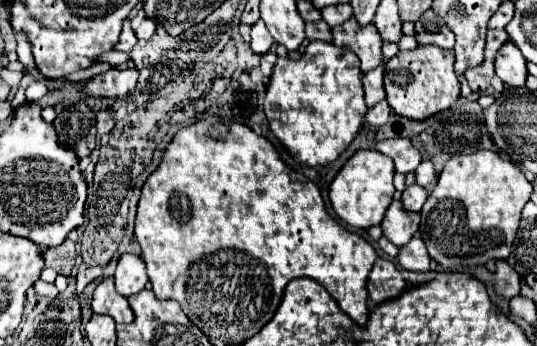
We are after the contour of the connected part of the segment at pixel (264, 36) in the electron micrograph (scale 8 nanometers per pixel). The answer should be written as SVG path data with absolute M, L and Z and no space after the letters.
M258 20L254 26L252 26L252 42L250 42L250 48L256 52L256 54L264 54L270 50L274 38L270 38L270 32L266 30L266 24L262 20Z

